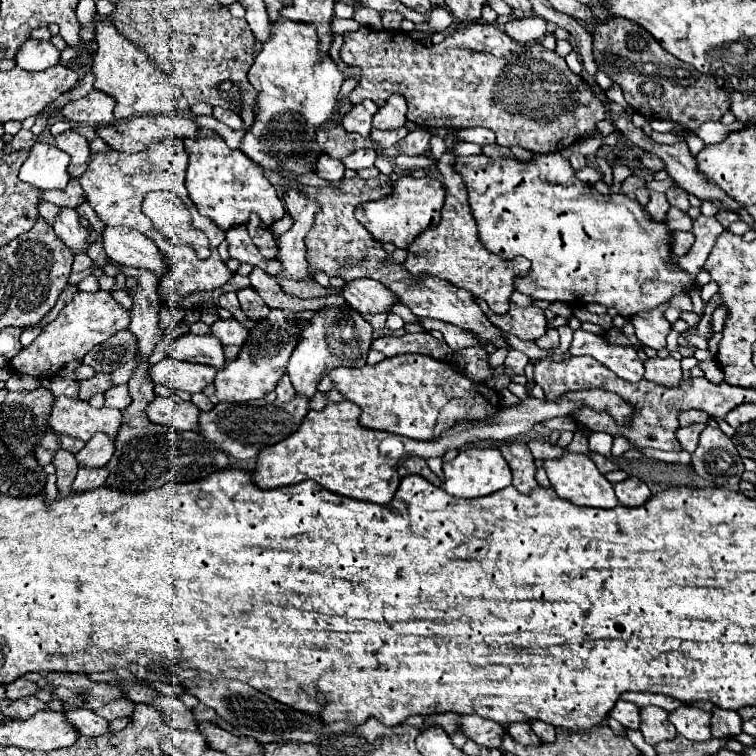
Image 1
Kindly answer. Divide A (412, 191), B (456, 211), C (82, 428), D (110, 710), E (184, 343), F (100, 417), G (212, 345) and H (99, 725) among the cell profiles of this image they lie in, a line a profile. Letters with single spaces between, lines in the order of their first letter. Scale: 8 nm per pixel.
A
B
C F
D
E G
H

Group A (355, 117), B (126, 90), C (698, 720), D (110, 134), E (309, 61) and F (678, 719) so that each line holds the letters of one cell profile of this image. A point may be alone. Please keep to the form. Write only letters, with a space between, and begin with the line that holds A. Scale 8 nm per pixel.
A
B
C F
D
E

